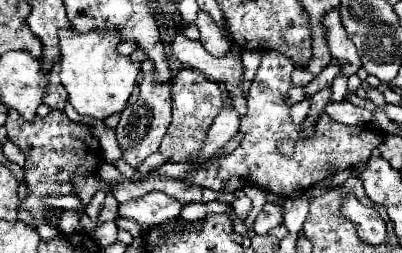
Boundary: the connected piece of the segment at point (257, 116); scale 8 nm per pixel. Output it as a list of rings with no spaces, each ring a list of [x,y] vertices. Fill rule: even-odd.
[[[279,51],[263,53],[261,67],[247,95],[249,111],[247,111],[247,117],[241,119],[243,141],[231,155],[209,161],[207,165],[205,161],[199,163],[199,169],[189,173],[189,177],[185,179],[187,183],[199,185],[211,191],[219,191],[227,183],[227,179],[235,175],[275,195],[295,197],[295,195],[301,195],[313,183],[325,179],[331,173],[331,169],[341,169],[341,167],[351,169],[369,159],[373,149],[377,149],[383,143],[383,135],[375,133],[367,125],[361,125],[361,127],[341,125],[329,119],[327,115],[321,115],[315,127],[315,133],[311,137],[301,135],[301,127],[295,127],[289,115],[291,107],[285,105],[287,91],[291,89],[293,69],[295,65],[291,63],[291,59],[287,59]]]

